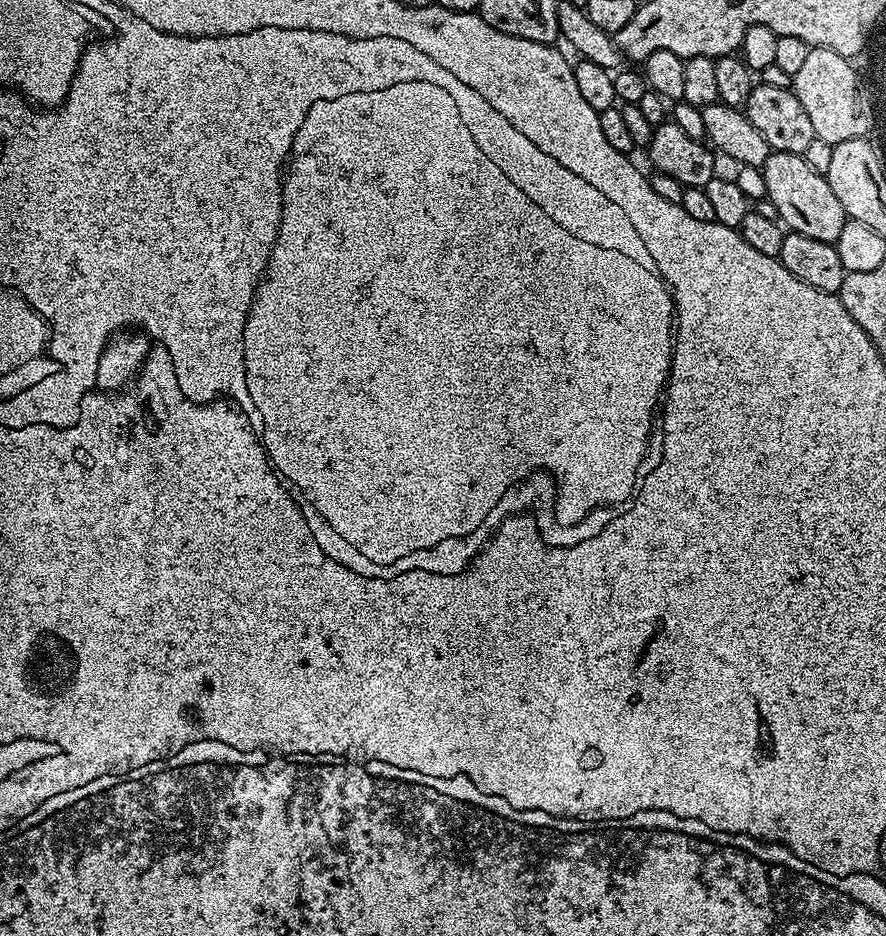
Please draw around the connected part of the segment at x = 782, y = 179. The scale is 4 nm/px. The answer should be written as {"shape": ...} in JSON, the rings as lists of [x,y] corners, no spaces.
{"shape":[[[772,151],[764,164],[766,178],[766,199],[774,204],[785,229],[806,234],[806,238],[818,238],[818,242],[835,244],[838,234],[842,234],[842,226],[846,219],[842,210],[842,202],[830,190],[827,176],[814,174],[810,166],[806,166],[803,155],[792,152]]]}

